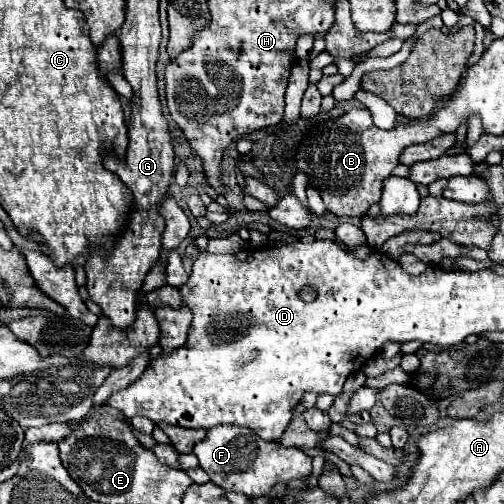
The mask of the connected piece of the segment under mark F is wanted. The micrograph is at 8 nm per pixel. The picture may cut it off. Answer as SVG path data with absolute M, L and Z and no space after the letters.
M217 425L207 431L207 437L195 445L193 453L199 459L199 467L211 477L211 481L225 491L243 493L249 499L267 497L277 483L289 485L293 479L309 477L311 473L311 457L301 449L283 447L275 441L267 443L251 429L239 425Z

